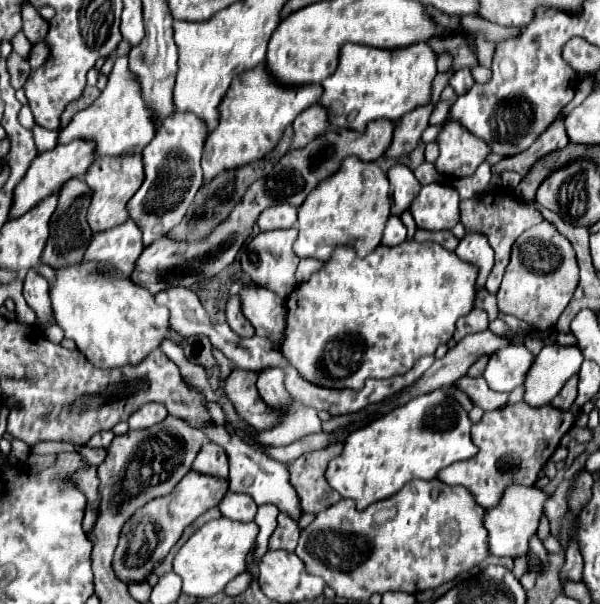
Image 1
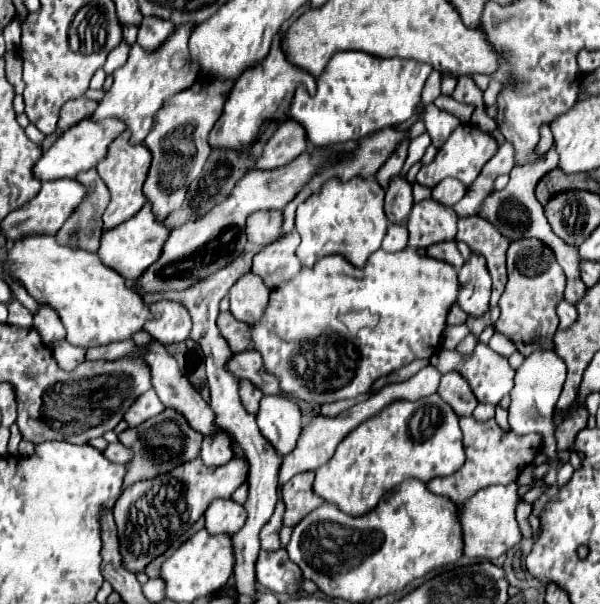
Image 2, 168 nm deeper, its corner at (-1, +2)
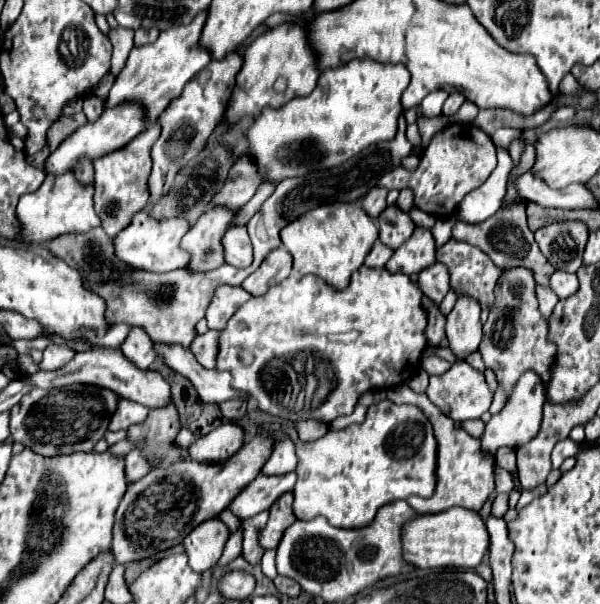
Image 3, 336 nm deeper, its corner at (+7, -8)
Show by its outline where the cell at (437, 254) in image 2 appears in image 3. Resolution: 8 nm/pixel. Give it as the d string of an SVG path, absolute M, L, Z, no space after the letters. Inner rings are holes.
M436 261L432 267L426 267L426 271L420 271L418 283L420 283L420 289L424 291L424 295L428 295L436 303L440 303L450 289L448 269L444 267L444 263Z

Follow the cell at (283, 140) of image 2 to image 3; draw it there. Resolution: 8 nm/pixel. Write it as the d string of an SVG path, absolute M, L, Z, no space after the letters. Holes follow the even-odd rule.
M242 155L234 163L222 191L214 197L214 203L226 205L230 209L240 209L254 197L254 193L262 183L264 179L260 179L260 171L256 171L256 163L252 163L248 155Z

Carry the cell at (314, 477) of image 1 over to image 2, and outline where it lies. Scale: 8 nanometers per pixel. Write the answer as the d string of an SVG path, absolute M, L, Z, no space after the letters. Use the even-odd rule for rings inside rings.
M302 473L292 477L288 485L282 487L282 499L286 505L282 525L284 527L294 527L300 523L302 517L306 517L310 511L320 507L324 501L312 493L312 477L314 473Z

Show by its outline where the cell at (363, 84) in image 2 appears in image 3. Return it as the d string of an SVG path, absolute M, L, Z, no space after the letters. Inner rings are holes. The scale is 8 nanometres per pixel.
M352 59L338 69L322 71L316 89L306 97L294 97L280 109L264 109L262 115L248 129L248 153L258 163L266 181L282 181L288 177L306 175L310 171L338 167L350 157L358 155L366 147L394 139L398 129L398 117L404 107L400 97L410 83L410 73L404 65L382 65L370 59Z

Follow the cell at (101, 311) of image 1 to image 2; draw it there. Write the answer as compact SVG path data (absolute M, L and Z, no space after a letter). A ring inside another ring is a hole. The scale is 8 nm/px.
M26 235L16 239L6 251L4 273L18 281L38 303L58 313L66 329L66 341L72 345L88 349L130 339L152 317L140 295L130 291L124 277L106 267L96 253L58 245L52 235Z

